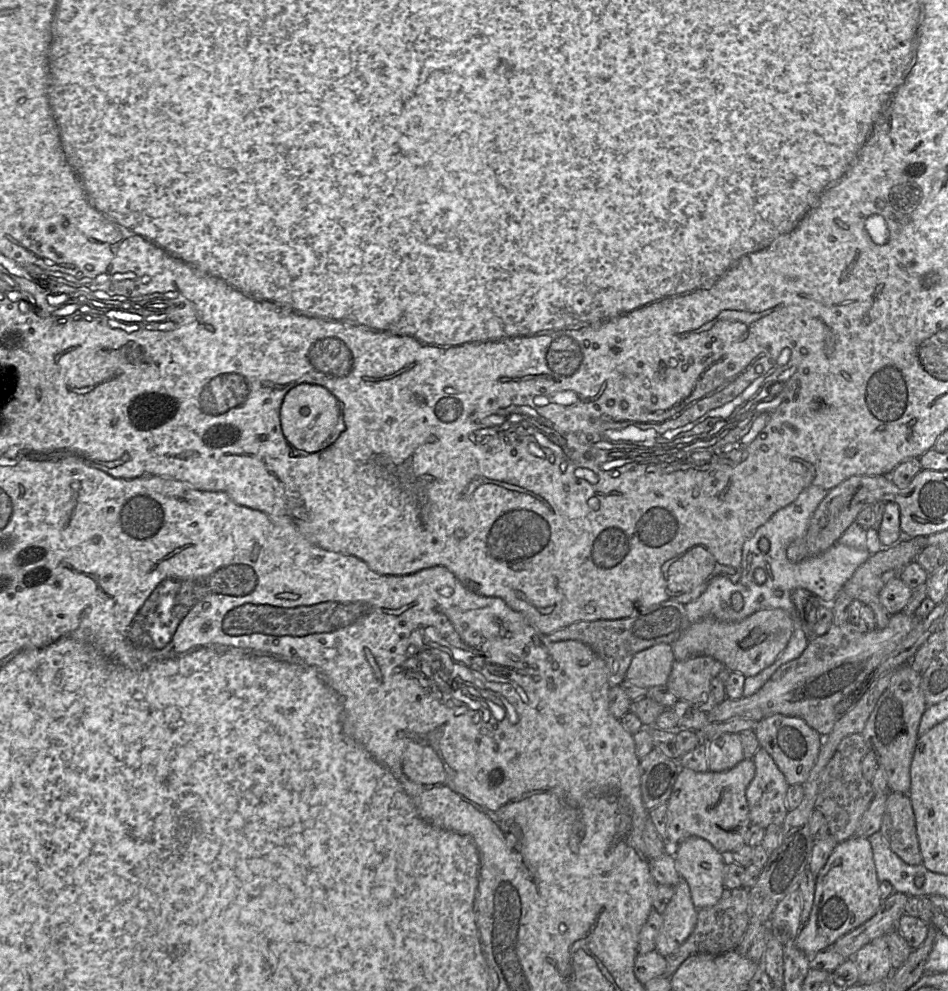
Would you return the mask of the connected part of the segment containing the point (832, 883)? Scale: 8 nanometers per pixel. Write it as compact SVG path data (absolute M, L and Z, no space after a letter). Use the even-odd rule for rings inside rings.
M852 837L838 843L817 875L812 911L796 938L797 947L813 957L868 921L883 902L879 883L869 839Z

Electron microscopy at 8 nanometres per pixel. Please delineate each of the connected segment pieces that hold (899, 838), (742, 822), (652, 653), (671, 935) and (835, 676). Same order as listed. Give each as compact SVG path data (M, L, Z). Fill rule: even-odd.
M889 792L880 831L891 850L909 865L922 863L916 820L910 798Z
M743 759L723 772L696 772L679 768L667 801L666 843L673 847L688 837L696 836L711 843L723 855L746 844L746 834L751 824L746 790L754 776L752 759Z
M656 644L633 656L625 679L645 689L666 685L674 662L671 645Z
M680 879L674 895L662 915L662 925L655 950L664 957L675 952L690 936L697 924L697 912L689 885Z
M902 611L891 615L889 623L884 629L875 629L867 633L861 632L858 625L849 622L843 625L832 624L824 635L810 639L806 649L798 658L780 666L756 693L740 699L726 697L725 700L717 704L710 712L706 713L708 722L730 719L760 721L769 716L781 714L801 718L822 737L826 737L841 717L836 713L836 706L871 678L878 666L907 637L918 621L915 616L909 616Z

